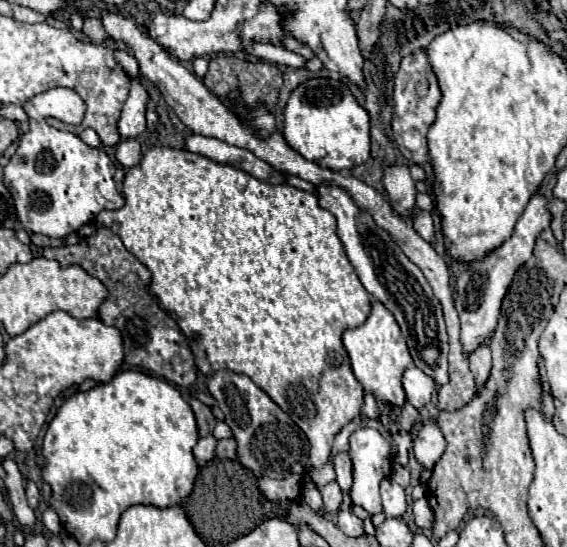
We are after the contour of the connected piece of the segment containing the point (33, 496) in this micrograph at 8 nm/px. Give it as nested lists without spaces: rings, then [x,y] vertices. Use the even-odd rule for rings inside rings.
[[[31,478],[27,480],[27,486],[25,486],[25,490],[27,490],[27,500],[29,500],[29,506],[31,506],[31,508],[37,508],[41,494],[39,494],[39,488],[37,488],[37,484],[35,484]]]

